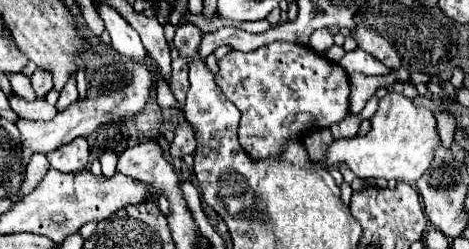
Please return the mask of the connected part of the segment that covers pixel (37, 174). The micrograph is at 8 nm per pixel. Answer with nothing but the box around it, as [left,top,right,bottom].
[22,153,48,195]

